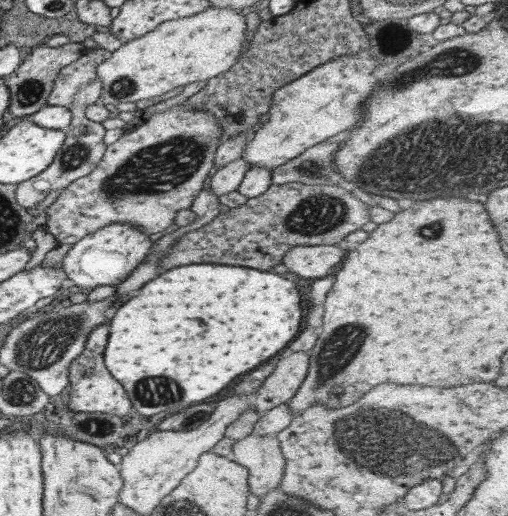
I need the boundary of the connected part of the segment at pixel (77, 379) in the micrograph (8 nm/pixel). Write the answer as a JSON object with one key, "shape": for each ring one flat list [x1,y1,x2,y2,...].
{"shape":[[109,321,93,327,93,330,87,334,85,345,81,353,69,364,68,381,69,393,67,396,62,396,65,401,65,407,68,411,74,413,107,413,116,417,128,417,129,399,125,397,121,385,109,375,109,371,103,367,103,349,105,349,105,341,107,341,107,331,109,331]]}

